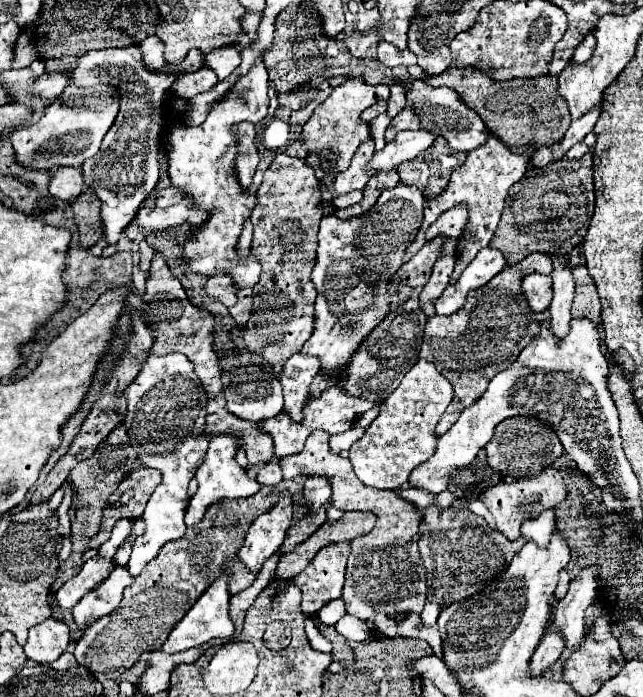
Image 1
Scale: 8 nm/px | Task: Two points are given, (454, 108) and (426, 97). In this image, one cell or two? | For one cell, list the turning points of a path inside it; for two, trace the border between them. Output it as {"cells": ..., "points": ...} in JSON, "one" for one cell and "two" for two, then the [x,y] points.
{"cells":"one","points":[[454,106]]}

